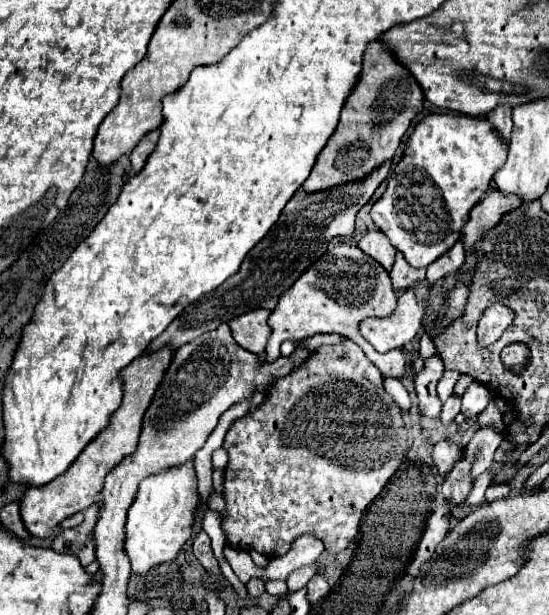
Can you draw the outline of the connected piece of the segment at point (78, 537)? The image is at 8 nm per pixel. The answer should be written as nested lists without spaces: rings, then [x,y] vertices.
[[[92,503],[84,509],[84,521],[74,529],[64,529],[52,541],[52,549],[58,553],[76,553],[80,563],[88,567],[96,561],[96,547],[94,547],[94,525],[100,515],[100,505]]]

